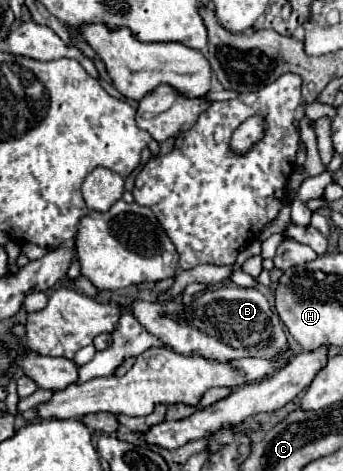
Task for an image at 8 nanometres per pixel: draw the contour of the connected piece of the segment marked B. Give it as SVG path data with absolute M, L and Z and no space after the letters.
M222 287L206 291L202 297L194 299L190 307L180 301L134 301L130 307L132 315L146 327L146 331L178 355L198 355L212 359L214 363L232 363L232 359L244 357L274 359L280 351L288 351L290 347L284 323L276 311L272 311L268 299L254 287Z

